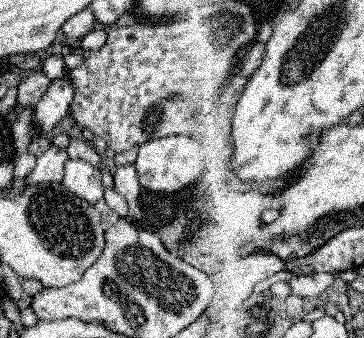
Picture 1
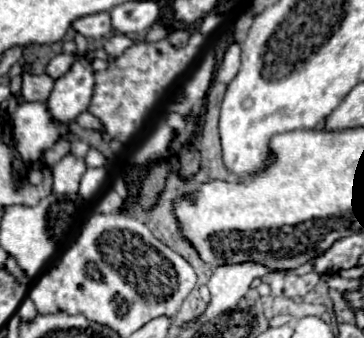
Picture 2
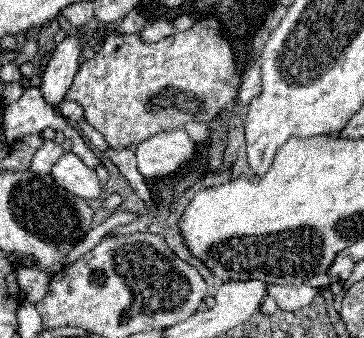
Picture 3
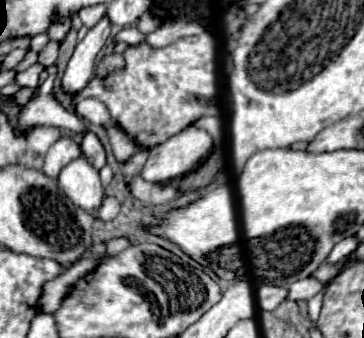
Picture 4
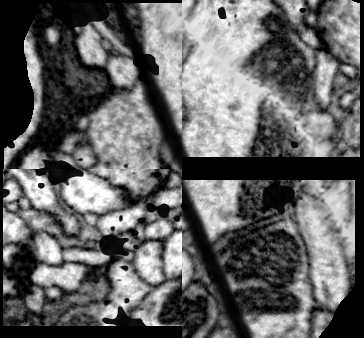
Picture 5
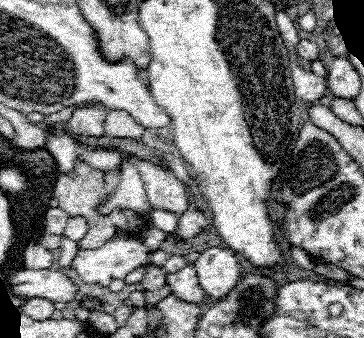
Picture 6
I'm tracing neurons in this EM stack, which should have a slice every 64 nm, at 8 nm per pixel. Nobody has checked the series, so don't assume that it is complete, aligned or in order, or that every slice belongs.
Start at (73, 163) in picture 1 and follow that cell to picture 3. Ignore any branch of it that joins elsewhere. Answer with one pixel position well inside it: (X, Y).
(70, 172)

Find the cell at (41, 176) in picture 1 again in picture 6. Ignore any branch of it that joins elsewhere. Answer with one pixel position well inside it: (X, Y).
(185, 284)

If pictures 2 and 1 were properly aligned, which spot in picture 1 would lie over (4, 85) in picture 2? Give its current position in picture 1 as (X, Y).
(1, 86)

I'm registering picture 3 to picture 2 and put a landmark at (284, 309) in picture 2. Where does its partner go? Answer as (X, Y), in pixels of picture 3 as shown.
(291, 321)

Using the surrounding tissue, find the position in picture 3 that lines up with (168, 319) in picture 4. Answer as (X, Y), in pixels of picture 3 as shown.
(128, 320)

